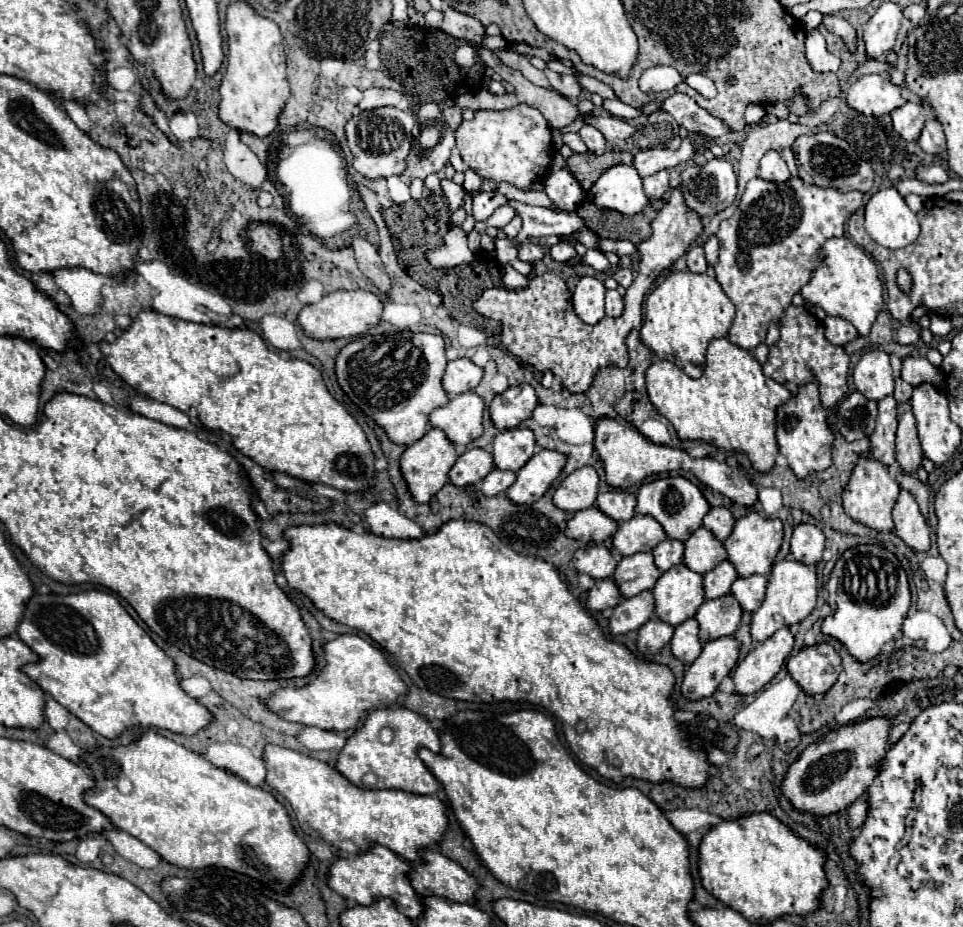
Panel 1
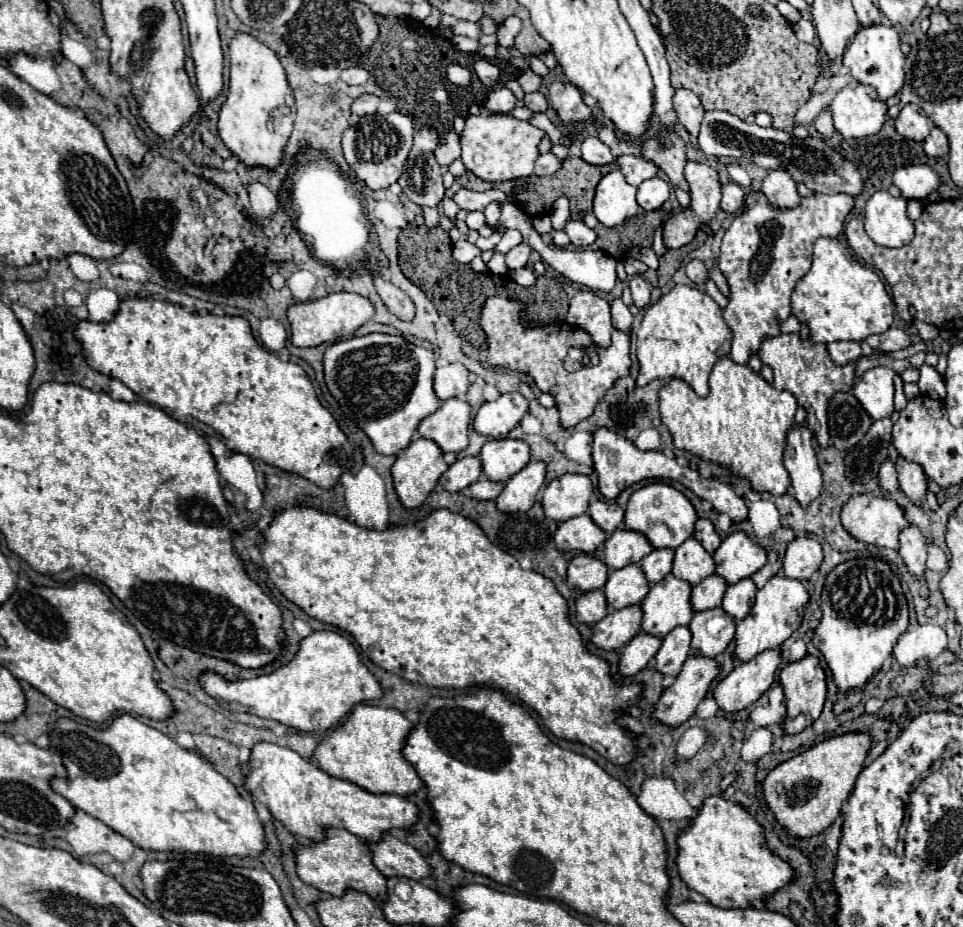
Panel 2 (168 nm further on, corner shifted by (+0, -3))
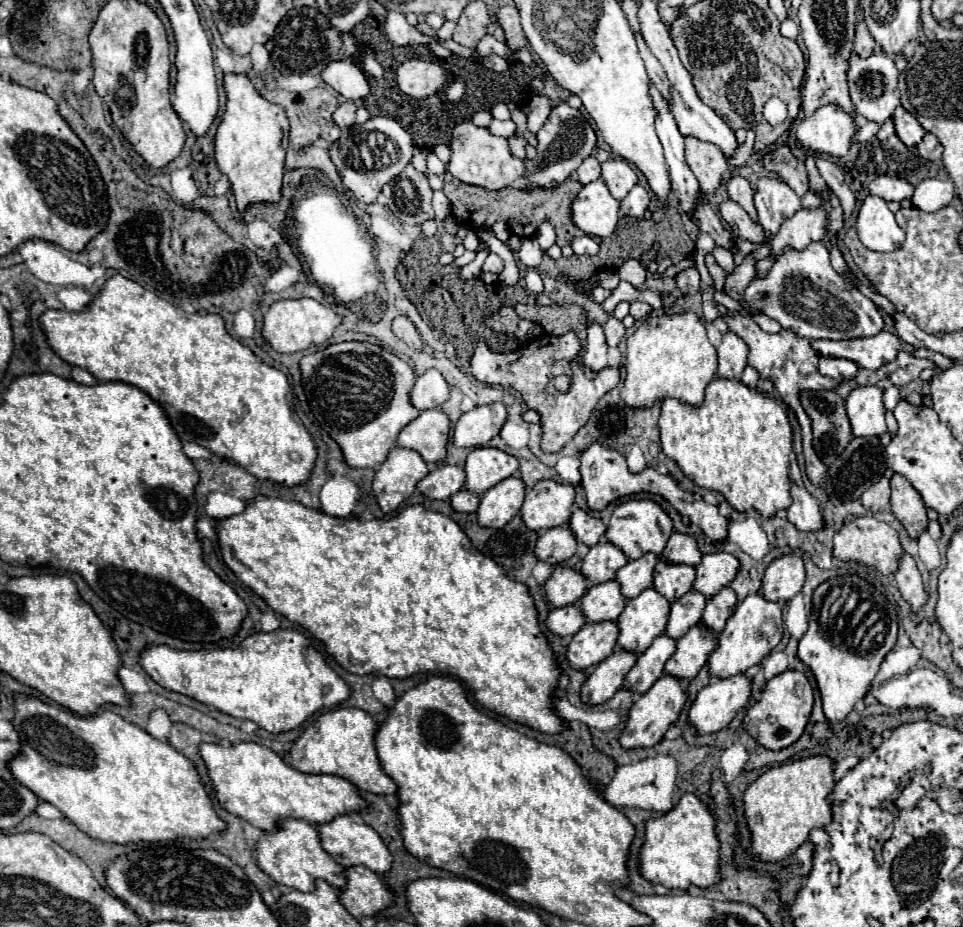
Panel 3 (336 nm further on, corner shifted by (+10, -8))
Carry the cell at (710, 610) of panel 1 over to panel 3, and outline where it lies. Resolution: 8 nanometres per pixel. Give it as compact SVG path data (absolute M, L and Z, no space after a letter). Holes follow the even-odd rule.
M702 624L692 626L676 646L676 654L666 662L666 674L680 680L692 680L698 670L708 662L708 656L716 650L718 634Z

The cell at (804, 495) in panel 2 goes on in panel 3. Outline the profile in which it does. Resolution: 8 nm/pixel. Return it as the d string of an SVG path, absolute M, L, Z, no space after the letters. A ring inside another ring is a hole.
M792 482L790 484L790 494L792 494L792 506L786 510L788 520L804 532L814 532L818 528L822 528L822 516L818 510L818 502L816 498L800 484Z

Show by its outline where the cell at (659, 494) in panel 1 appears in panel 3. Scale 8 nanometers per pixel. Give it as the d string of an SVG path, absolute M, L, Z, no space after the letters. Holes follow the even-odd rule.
M642 498L642 500L622 502L620 506L614 508L610 524L606 528L606 538L612 544L616 544L630 560L636 560L648 552L654 552L656 556L660 556L660 552L664 550L664 544L668 542L668 536L672 536L672 532L674 532L674 524L672 524L672 518L664 512L664 508L654 500Z

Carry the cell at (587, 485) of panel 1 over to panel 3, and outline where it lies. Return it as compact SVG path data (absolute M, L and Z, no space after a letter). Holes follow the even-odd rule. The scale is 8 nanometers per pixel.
M540 480L526 492L520 508L522 520L530 530L548 530L568 524L574 504L574 486L554 480Z

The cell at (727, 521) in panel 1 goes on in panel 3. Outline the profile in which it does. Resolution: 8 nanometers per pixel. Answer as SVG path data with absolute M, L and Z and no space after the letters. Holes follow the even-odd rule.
M674 532L664 548L664 552L660 554L660 558L666 558L668 562L678 562L678 564L690 564L696 566L702 560L702 552L698 548L698 542L694 536L690 534L682 534L682 532Z

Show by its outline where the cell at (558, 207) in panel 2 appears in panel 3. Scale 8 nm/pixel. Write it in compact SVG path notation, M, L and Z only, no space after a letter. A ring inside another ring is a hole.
M544 222L544 224L540 224L540 228L538 228L538 232L536 232L536 238L538 238L538 242L540 242L540 248L546 250L546 248L550 248L552 244L556 244L556 230L552 228L552 224Z

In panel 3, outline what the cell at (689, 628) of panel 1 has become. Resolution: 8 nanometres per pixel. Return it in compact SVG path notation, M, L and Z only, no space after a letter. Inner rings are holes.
M666 634L658 636L650 644L650 648L638 656L636 666L628 672L626 676L628 690L644 694L648 688L652 688L652 684L664 674L664 666L674 656L674 652L676 652L676 640L672 640Z

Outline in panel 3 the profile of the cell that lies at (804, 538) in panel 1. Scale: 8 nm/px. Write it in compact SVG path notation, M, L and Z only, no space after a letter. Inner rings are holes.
M790 552L770 562L762 578L762 594L772 602L788 602L802 590L806 568L798 554Z

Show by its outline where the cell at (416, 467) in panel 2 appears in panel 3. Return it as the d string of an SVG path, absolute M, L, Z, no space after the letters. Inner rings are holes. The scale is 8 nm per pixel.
M392 448L386 462L376 470L372 490L386 514L396 512L416 490L416 484L428 476L424 458L410 448Z

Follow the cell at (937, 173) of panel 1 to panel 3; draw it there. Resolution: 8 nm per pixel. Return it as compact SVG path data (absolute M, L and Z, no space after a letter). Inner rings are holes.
M878 176L872 184L870 184L870 194L876 194L884 200L906 200L912 198L914 194L914 186L906 180L900 178L892 178L892 176Z

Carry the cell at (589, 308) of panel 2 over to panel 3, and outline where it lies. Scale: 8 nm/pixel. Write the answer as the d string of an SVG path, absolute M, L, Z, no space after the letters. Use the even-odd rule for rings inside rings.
M588 322L586 334L588 334L588 338L586 338L584 350L580 352L580 364L598 372L608 366L608 360L606 360L608 344L604 340L604 332L598 322Z

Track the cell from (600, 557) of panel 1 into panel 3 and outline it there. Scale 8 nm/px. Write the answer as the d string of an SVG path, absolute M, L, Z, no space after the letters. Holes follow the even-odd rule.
M558 564L552 576L546 580L544 590L548 600L560 608L578 602L584 596L584 592L588 592L588 586L582 572L576 572L566 564Z

